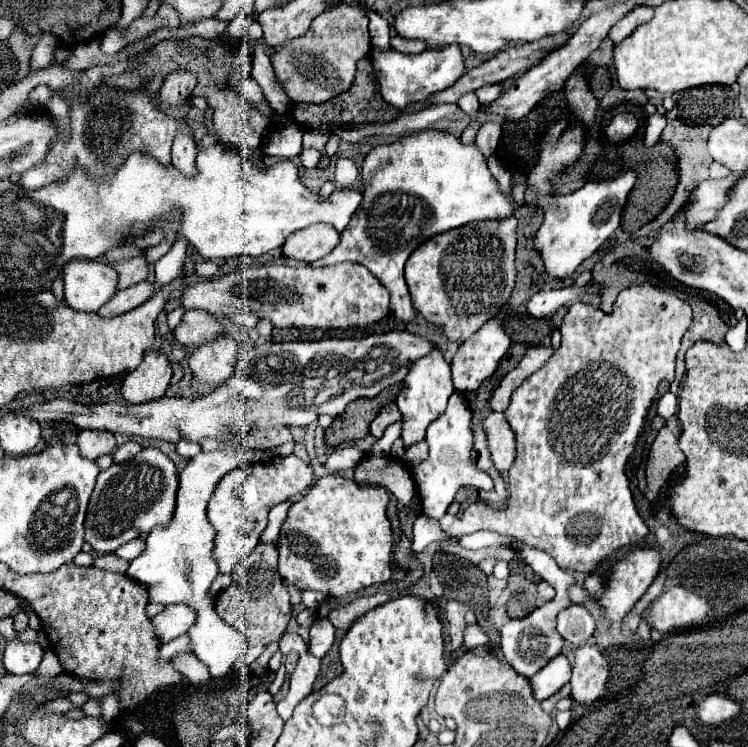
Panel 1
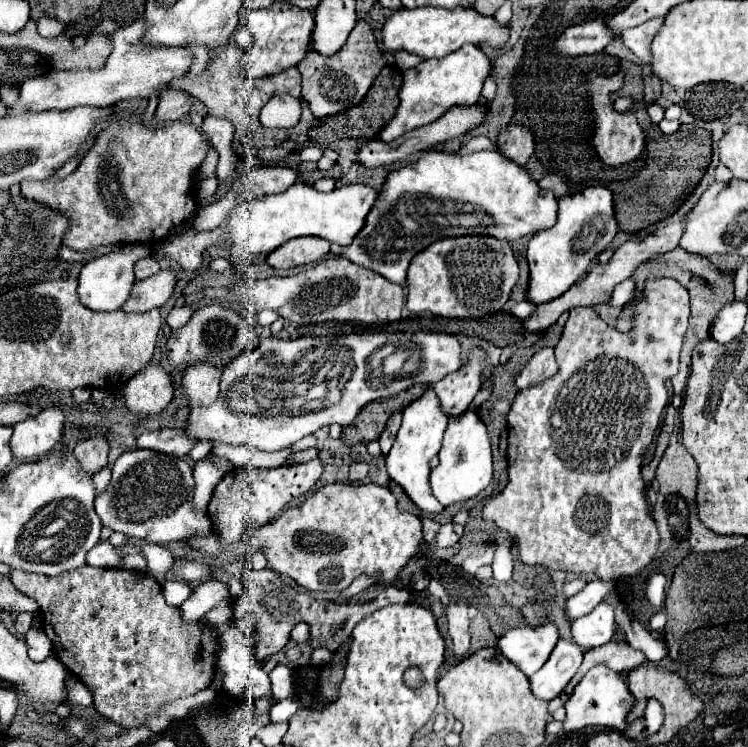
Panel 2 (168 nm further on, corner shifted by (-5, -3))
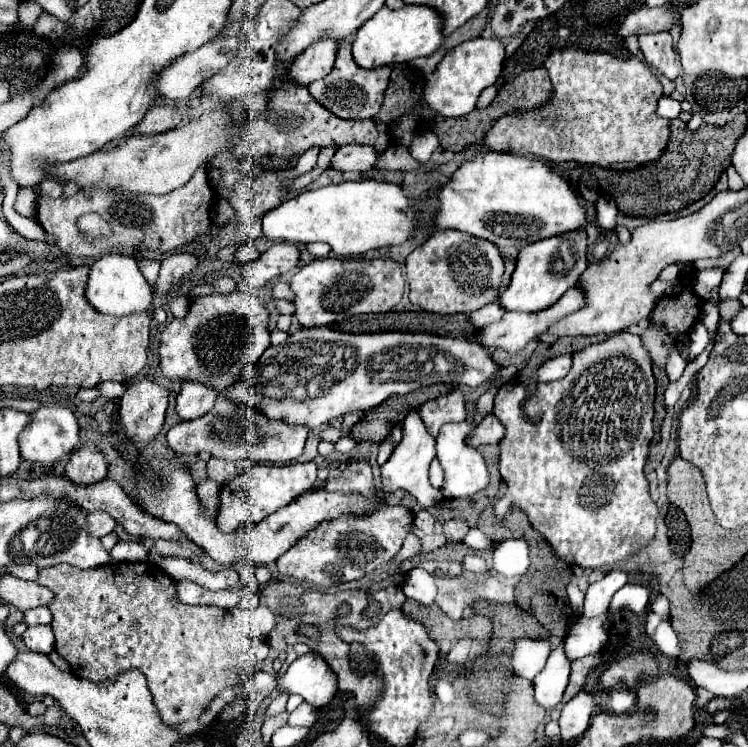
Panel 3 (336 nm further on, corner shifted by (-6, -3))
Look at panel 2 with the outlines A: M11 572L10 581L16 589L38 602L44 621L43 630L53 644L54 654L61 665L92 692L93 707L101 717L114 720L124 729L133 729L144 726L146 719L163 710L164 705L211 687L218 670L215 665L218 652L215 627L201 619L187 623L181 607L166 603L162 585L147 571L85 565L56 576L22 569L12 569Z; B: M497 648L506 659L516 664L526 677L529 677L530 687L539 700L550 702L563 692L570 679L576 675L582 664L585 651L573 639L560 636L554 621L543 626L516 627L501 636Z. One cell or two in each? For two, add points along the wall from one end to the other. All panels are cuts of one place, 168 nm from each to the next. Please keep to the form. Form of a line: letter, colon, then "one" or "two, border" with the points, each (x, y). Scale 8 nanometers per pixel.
A: one
B: two, border (559, 635), (547, 660), (529, 677)

